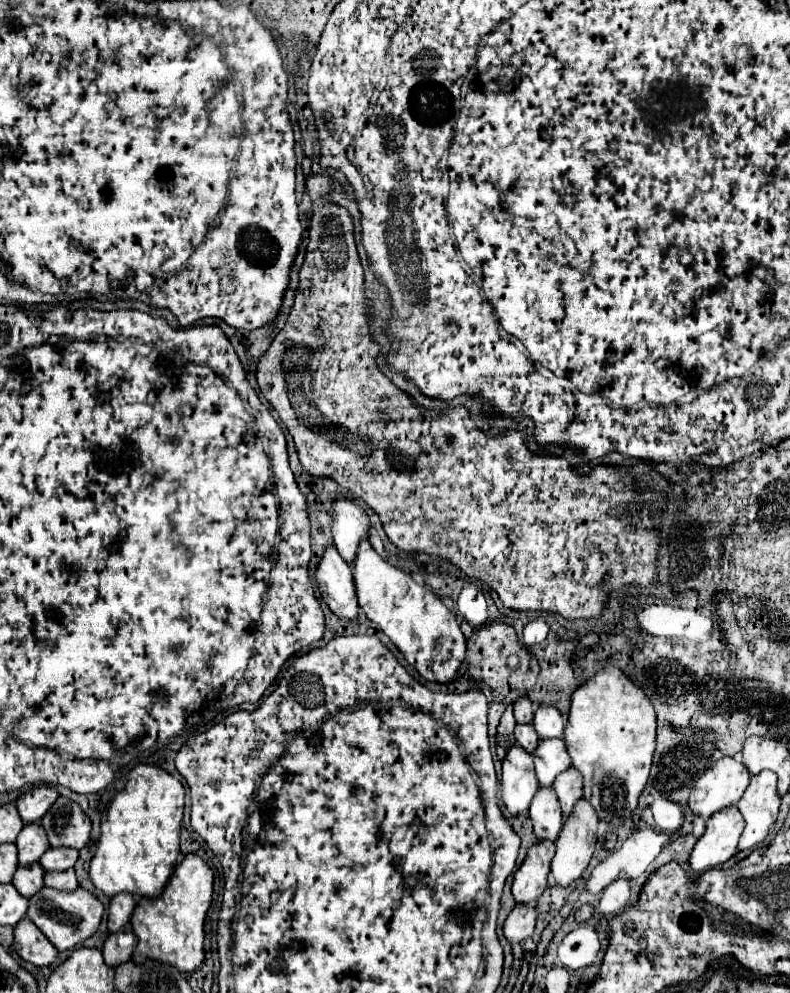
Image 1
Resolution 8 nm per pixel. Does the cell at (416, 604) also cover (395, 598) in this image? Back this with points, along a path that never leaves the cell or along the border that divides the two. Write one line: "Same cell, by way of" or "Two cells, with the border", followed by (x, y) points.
Same cell, by way of (405, 603)

